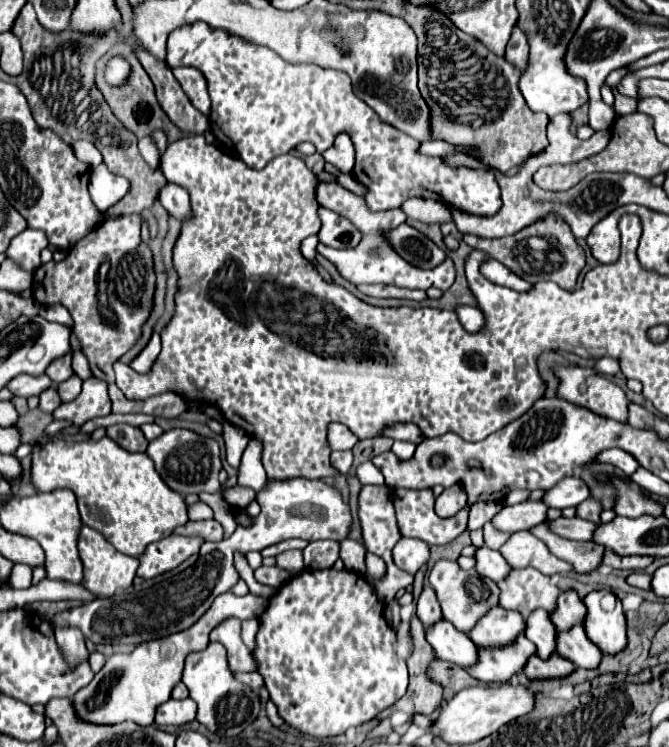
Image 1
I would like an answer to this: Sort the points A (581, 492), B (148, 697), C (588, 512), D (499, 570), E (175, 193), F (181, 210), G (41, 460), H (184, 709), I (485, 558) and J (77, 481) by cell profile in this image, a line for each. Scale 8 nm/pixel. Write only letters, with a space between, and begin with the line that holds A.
A
B
C
D I
E F
G J
H

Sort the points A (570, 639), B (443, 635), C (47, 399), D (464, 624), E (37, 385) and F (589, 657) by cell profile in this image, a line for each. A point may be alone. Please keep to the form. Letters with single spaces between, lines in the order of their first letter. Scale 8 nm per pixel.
A F
B
C
D
E

